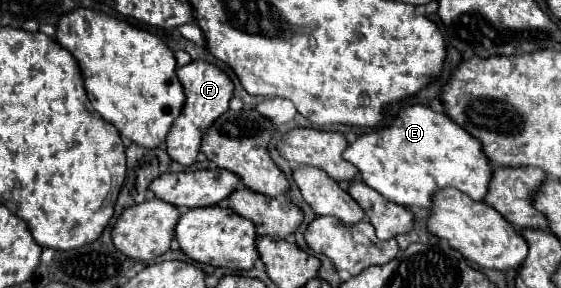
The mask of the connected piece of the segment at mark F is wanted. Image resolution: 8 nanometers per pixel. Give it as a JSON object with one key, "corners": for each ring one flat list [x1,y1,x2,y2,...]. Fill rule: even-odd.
{"corners":[[191,61,189,65,179,67,177,77,185,89,187,101,181,115,171,125,165,145,173,161,189,167,197,161,197,155,201,153,201,139,207,133,207,129,215,123,215,119,223,115,223,111,229,109,229,101,233,97,233,81,227,77,225,71,207,61]]}

